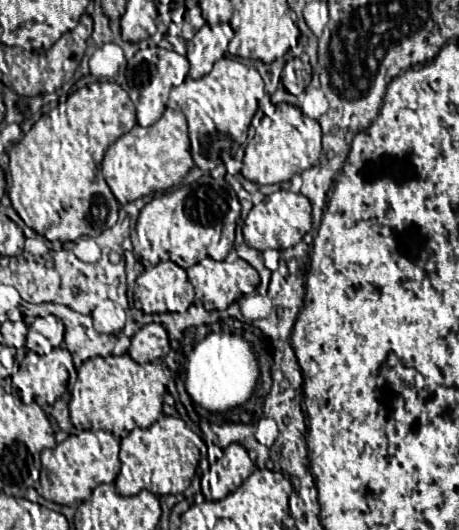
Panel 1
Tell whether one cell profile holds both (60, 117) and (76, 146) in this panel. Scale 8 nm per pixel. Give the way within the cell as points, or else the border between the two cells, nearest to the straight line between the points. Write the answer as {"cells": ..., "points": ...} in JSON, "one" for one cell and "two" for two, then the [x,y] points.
{"cells":"one","points":[[68,131]]}

